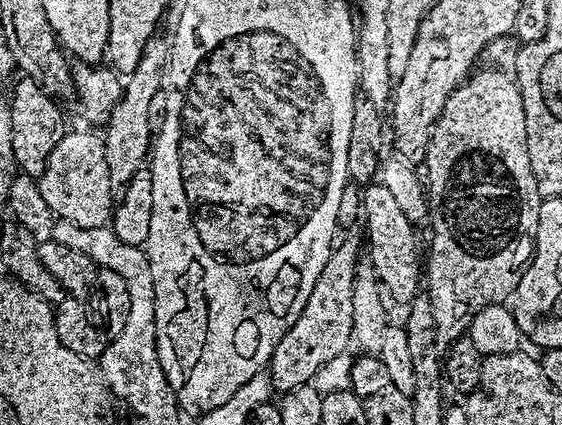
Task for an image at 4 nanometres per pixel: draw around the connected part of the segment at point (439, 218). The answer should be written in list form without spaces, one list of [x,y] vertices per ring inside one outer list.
[[[481,69],[469,74],[447,99],[439,119],[433,125],[433,134],[425,148],[423,168],[427,178],[427,196],[429,199],[429,217],[433,221],[433,242],[429,245],[429,290],[427,296],[433,315],[437,319],[438,330],[443,331],[446,342],[452,343],[468,330],[474,315],[488,305],[500,305],[508,302],[519,287],[519,279],[525,273],[525,266],[533,259],[537,247],[537,228],[539,211],[543,200],[535,175],[531,171],[531,155],[527,151],[527,123],[523,115],[523,99],[512,72],[504,73],[501,69]]]

